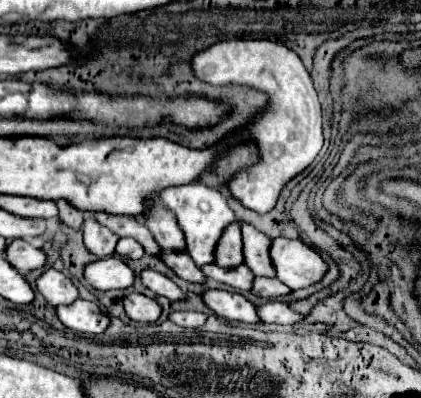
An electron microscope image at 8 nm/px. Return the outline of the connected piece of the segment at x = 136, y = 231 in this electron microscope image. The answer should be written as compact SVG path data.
M94 214L94 218L106 226L108 230L112 230L118 236L130 236L134 240L138 240L142 244L142 248L146 250L146 254L150 256L158 256L160 246L156 244L154 236L150 234L150 230L144 226L142 220L138 218L124 218L124 216L114 216L114 214Z

